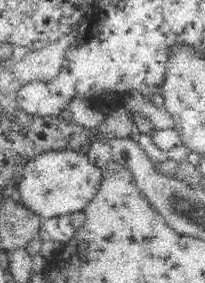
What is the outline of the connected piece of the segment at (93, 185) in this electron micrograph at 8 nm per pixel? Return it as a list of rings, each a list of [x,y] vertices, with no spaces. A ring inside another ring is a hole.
[[[83,149],[44,151],[31,158],[26,165],[24,179],[17,188],[16,196],[42,218],[83,211],[104,181],[103,169],[98,167],[98,163],[90,161],[88,151]]]

